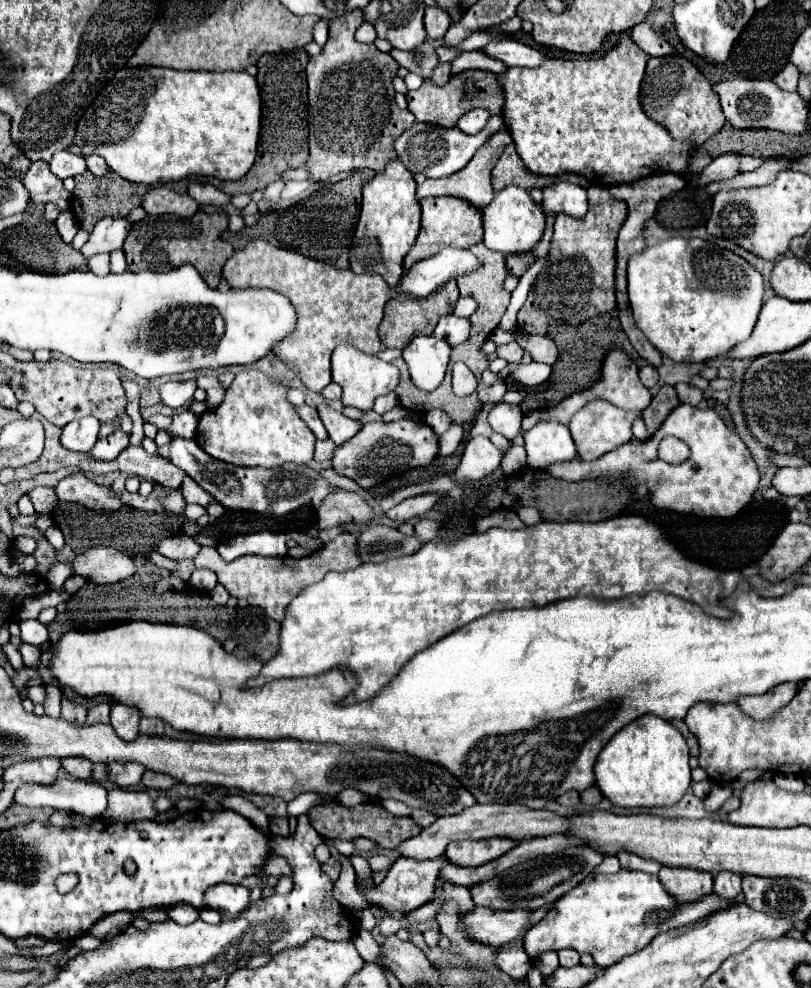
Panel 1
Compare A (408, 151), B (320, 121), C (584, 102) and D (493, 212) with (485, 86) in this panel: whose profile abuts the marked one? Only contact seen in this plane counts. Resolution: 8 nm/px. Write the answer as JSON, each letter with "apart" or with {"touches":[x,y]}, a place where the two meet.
{"A":{"touches":[434,124]},"B":{"touches":[411,113]},"C":{"touches":[502,93]},"D":"apart"}

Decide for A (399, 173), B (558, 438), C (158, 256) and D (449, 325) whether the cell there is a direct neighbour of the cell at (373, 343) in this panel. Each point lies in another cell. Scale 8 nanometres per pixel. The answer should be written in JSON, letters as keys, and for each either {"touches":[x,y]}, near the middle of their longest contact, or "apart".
{"A":{"touches":[375,273]},"B":"apart","C":{"touches":[224,263]},"D":"apart"}

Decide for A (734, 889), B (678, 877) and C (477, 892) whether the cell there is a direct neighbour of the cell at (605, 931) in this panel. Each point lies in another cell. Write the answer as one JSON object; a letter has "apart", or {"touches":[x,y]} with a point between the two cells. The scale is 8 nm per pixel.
{"A":{"touches":[726,897]},"B":{"touches":[675,896]},"C":{"touches":[571,889]}}

